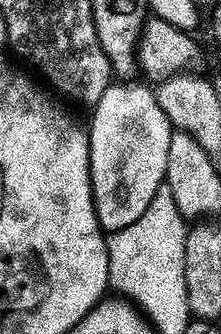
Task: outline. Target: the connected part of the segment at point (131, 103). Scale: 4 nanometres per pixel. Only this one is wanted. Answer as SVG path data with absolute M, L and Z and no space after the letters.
M122 80L111 84L93 106L91 114L94 115L90 118L90 126L88 125L90 187L94 197L94 211L98 217L98 225L106 232L123 230L128 228L128 224L140 220L140 216L144 216L144 208L152 204L152 196L156 196L166 180L172 127L166 113L160 108L157 93L149 85L137 86L136 83L134 80Z

